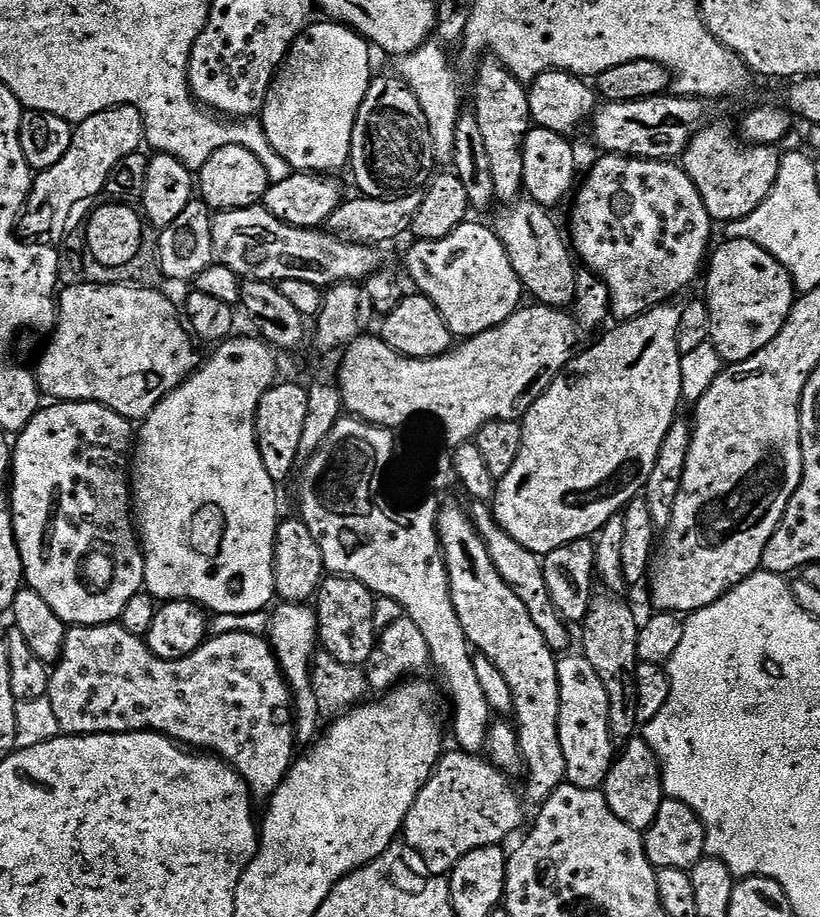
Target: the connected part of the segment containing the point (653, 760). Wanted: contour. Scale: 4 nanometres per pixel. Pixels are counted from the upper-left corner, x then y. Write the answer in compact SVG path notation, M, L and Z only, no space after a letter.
M633 738L623 745L624 753L617 755L612 762L612 769L604 779L602 791L610 810L641 834L648 831L654 818L658 818L658 810L665 800L664 784L660 781L660 760L654 750L643 738Z

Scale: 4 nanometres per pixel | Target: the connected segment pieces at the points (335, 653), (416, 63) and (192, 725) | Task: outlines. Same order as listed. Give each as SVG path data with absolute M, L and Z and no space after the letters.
M329 575L320 587L314 601L318 640L323 651L330 653L338 662L364 666L376 651L378 631L375 628L377 597L362 582L348 576Z
M429 42L403 57L404 72L402 78L414 90L418 98L418 106L422 106L422 114L426 114L426 122L430 122L430 138L434 138L434 154L437 165L452 164L452 147L454 134L462 115L460 107L464 104L464 92L460 89L460 80L448 61L445 49L439 43Z
M119 622L86 624L73 627L69 631L64 643L64 653L56 661L50 675L52 681L48 687L47 698L54 706L54 714L58 717L61 733L69 736L96 736L99 732L161 732L163 736L170 737L181 746L219 756L235 768L237 774L246 781L249 789L257 797L264 796L263 798L271 797L294 763L292 751L295 750L296 744L298 745L294 723L294 697L291 688L288 687L288 680L284 677L284 671L280 669L280 663L276 660L276 652L263 635L244 632L213 635L205 640L198 650L194 650L188 656L181 656L179 660L163 660L150 651L141 637L130 634L130 630L126 630Z

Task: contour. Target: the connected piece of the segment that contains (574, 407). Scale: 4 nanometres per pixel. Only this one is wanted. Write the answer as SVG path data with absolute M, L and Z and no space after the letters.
M676 302L660 304L633 320L617 323L617 328L609 327L593 348L581 356L573 355L552 385L530 406L520 425L522 450L510 466L510 474L497 483L494 497L496 521L518 546L526 546L526 550L543 558L558 546L595 537L610 518L621 515L628 503L643 493L650 470L658 462L662 438L677 420L676 407L682 404L681 354L676 337L680 310Z

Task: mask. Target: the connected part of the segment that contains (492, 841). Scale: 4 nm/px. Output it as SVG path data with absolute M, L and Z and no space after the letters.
M459 750L448 752L445 756L443 753L439 757L436 771L422 786L422 790L414 798L414 806L410 806L406 814L402 829L402 840L405 840L403 843L424 856L441 856L447 862L458 861L479 848L503 845L507 836L512 836L520 827L525 827L524 804L512 785L513 781L483 755Z

